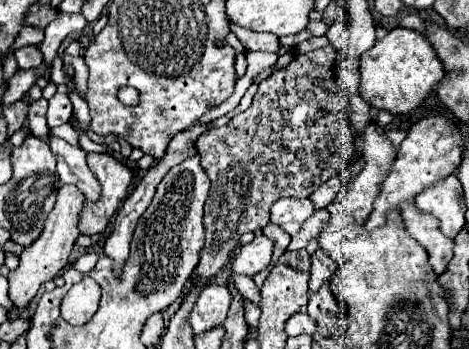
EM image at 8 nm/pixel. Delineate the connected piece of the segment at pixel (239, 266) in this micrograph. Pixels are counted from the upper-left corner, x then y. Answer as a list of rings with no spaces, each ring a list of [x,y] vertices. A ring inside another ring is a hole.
[[[266,235],[254,237],[254,241],[250,245],[244,245],[240,249],[240,255],[234,257],[234,263],[232,263],[234,273],[242,273],[248,277],[256,275],[258,271],[262,271],[270,263],[272,251],[274,251],[272,239],[268,239]]]

